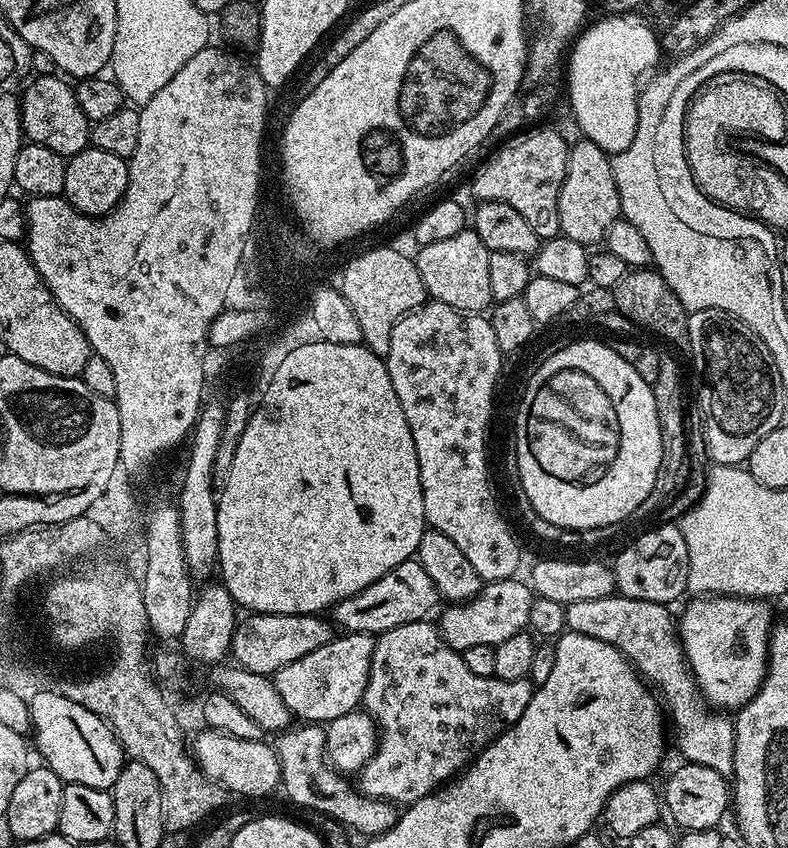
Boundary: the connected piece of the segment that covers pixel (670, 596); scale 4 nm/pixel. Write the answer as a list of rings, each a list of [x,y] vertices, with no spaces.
[[[664,522],[661,528],[644,532],[633,544],[628,544],[616,556],[611,570],[616,576],[615,591],[626,598],[638,598],[642,602],[658,602],[675,605],[680,595],[688,592],[688,551],[686,538],[675,523]]]

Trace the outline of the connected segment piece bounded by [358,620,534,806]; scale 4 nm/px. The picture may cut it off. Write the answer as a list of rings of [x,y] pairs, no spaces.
[[[419,620],[418,622],[406,622],[406,626],[394,626],[394,630],[386,630],[376,636],[376,645],[374,646],[374,654],[370,662],[370,678],[366,682],[366,690],[364,691],[364,699],[362,701],[363,711],[369,712],[373,720],[376,722],[378,729],[378,743],[376,752],[364,768],[358,773],[358,787],[366,796],[373,796],[375,800],[390,800],[397,806],[407,806],[415,800],[420,800],[424,796],[429,796],[431,792],[437,788],[449,783],[457,774],[463,773],[468,765],[480,755],[480,751],[487,744],[493,744],[499,736],[514,722],[518,722],[518,718],[522,718],[522,714],[526,710],[526,706],[530,706],[530,698],[534,691],[534,685],[531,680],[525,678],[523,680],[499,680],[497,676],[490,678],[478,678],[478,674],[474,674],[467,668],[463,655],[456,652],[453,648],[440,637],[440,629],[435,623],[428,620]]]

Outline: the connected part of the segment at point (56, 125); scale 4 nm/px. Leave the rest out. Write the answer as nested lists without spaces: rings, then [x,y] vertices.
[[[59,75],[36,76],[33,84],[22,92],[20,120],[24,123],[25,137],[31,143],[50,146],[54,154],[71,158],[90,144],[90,121],[76,97],[76,89]]]

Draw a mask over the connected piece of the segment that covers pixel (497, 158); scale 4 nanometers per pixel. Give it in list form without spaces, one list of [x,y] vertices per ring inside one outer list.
[[[536,127],[521,130],[501,143],[504,145],[477,170],[472,180],[472,192],[477,201],[505,204],[518,210],[518,214],[530,222],[530,230],[545,241],[560,235],[558,194],[566,178],[570,144],[554,129]]]

